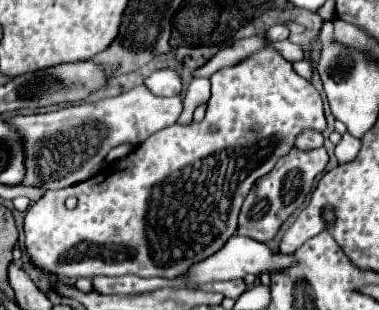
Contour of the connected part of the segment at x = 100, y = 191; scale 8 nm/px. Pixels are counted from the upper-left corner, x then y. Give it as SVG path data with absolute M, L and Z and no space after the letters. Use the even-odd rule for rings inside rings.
M271 47L257 51L255 55L243 59L241 63L233 65L233 67L225 67L217 73L213 73L211 77L211 99L209 99L209 107L207 113L203 117L203 121L199 123L189 123L189 125L179 125L175 123L173 127L165 127L159 133L151 135L147 141L143 141L141 145L135 147L133 153L129 153L125 159L119 161L111 161L103 167L101 173L93 175L91 179L77 183L73 187L67 189L59 189L59 191L45 191L43 199L39 199L37 203L33 203L33 207L29 207L27 217L25 217L25 239L27 239L27 253L31 257L31 261L43 269L45 273L53 275L53 277L61 277L61 279L77 279L77 277L97 277L97 275L109 275L109 277L117 277L117 275L139 275L139 277L179 277L183 275L189 267L193 267L195 263L211 257L213 253L217 253L227 239L237 231L237 217L241 211L241 205L247 197L247 193L251 191L253 183L263 177L265 173L269 173L279 157L285 157L293 145L295 145L295 137L305 131L305 129L315 129L315 131L325 131L327 123L325 123L325 115L323 115L323 101L319 91L301 75L297 75L291 67L289 61L285 61L277 51L273 51ZM61 195L67 199L69 195L77 197L77 207L75 209L65 209L65 201L61 205ZM127 219L127 241L113 241L113 237L119 237L119 229L125 225Z

